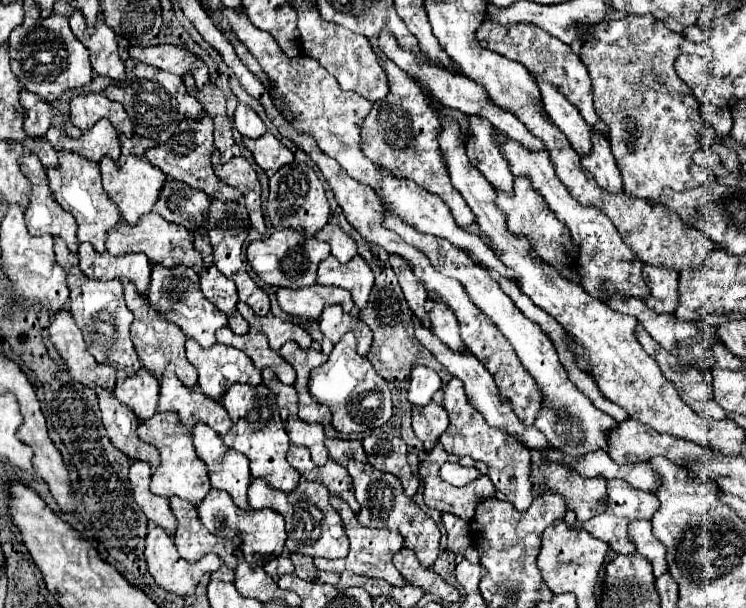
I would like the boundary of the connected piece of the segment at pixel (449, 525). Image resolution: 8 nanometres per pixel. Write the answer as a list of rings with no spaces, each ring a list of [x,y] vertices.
[[[443,514],[441,516],[443,526],[447,530],[447,546],[453,554],[461,554],[463,558],[467,558],[469,562],[477,564],[479,562],[479,554],[473,550],[471,540],[469,540],[469,524],[463,518],[457,518],[453,514]]]

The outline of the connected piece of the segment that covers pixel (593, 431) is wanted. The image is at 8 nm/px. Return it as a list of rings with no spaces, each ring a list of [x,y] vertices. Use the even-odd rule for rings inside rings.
[[[385,212],[383,226],[387,230],[393,230],[395,234],[399,234],[407,244],[423,250],[423,254],[427,254],[431,266],[435,266],[441,274],[459,280],[463,284],[463,288],[467,290],[471,302],[475,302],[475,306],[487,318],[491,318],[491,322],[511,342],[519,360],[531,372],[531,376],[537,382],[537,388],[543,394],[543,406],[541,406],[541,412],[537,414],[533,426],[537,430],[541,430],[547,436],[547,440],[551,440],[551,446],[555,446],[557,450],[563,450],[565,454],[571,454],[573,458],[589,454],[591,450],[605,450],[607,452],[607,430],[611,430],[611,426],[615,426],[617,422],[609,414],[597,410],[593,406],[593,402],[575,384],[569,382],[551,340],[541,332],[541,328],[535,322],[531,322],[529,318],[525,318],[519,312],[519,308],[511,302],[511,298],[505,296],[503,290],[499,288],[499,284],[489,276],[489,272],[483,266],[479,266],[477,262],[473,262],[467,252],[459,250],[449,240],[417,232],[413,226],[407,226],[405,222],[401,222],[397,216],[393,216],[389,212]]]

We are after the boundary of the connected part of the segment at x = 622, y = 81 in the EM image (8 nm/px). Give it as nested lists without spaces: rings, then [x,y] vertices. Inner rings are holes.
[[[625,16],[617,20],[603,20],[595,24],[591,42],[581,46],[581,60],[593,80],[595,110],[597,116],[609,126],[609,144],[615,162],[623,176],[623,190],[633,198],[661,198],[663,188],[683,192],[715,182],[715,174],[709,168],[701,168],[691,160],[691,154],[701,148],[699,138],[703,134],[715,134],[705,124],[699,112],[699,100],[691,94],[685,82],[679,80],[673,62],[681,54],[703,54],[707,44],[691,44],[685,36],[671,32],[663,22],[653,16]]]

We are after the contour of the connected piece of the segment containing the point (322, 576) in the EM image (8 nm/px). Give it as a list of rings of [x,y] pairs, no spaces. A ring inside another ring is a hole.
[[[289,554],[289,558],[295,566],[295,574],[303,580],[325,582],[325,584],[337,584],[339,582],[339,574],[317,570],[315,564],[313,564],[313,558],[307,558],[307,556],[301,556],[301,554]]]

